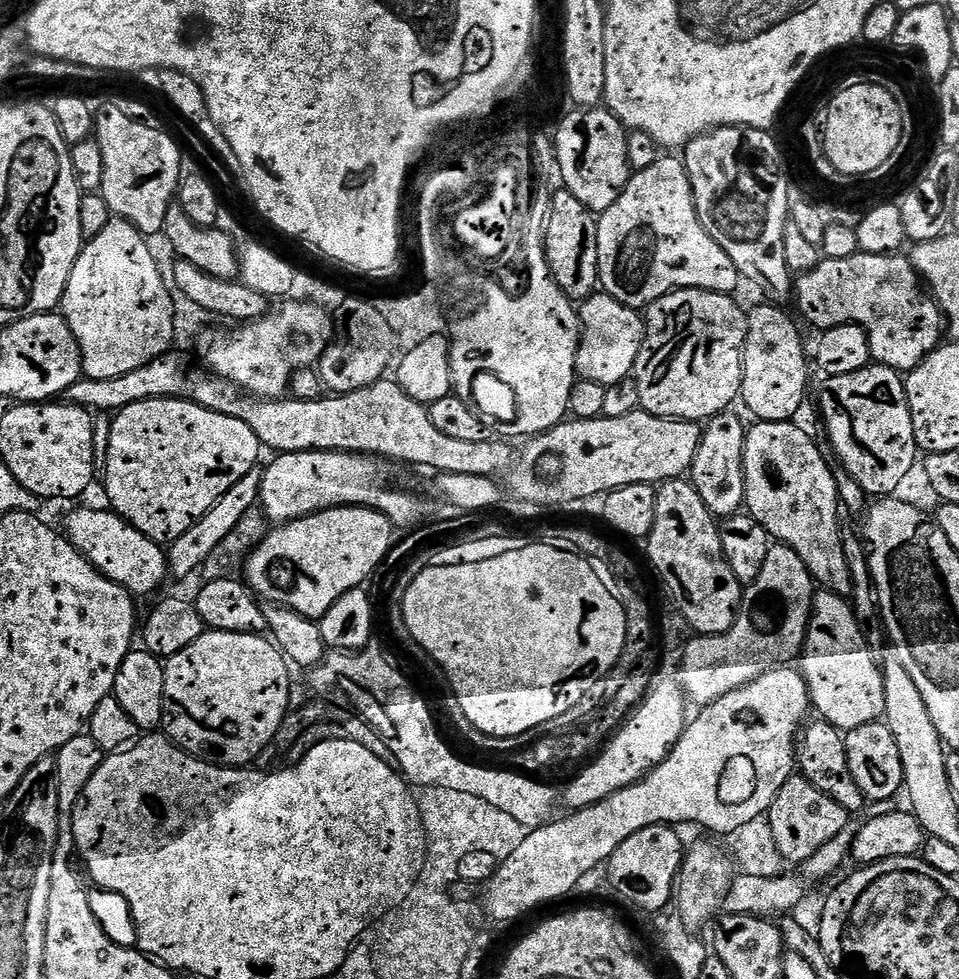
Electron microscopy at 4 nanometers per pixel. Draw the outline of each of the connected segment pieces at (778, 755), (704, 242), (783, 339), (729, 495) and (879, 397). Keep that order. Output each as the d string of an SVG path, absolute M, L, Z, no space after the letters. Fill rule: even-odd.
M792 666L772 668L746 687L726 694L713 704L703 705L699 709L700 717L697 720L695 717L687 725L686 738L681 738L673 746L667 761L653 768L636 784L610 794L610 798L594 806L569 811L569 816L564 816L561 820L556 818L540 828L531 829L522 846L499 861L499 867L486 884L482 905L488 911L489 918L516 920L519 916L534 911L539 904L552 904L563 896L573 895L583 875L599 869L612 859L614 850L618 850L626 838L638 834L638 830L649 828L651 824L701 824L708 832L736 832L747 824L755 825L755 820L767 813L782 786L794 774L797 767L798 733L805 727L804 719L812 708L812 698L808 695L804 673L797 669L795 672L794 669ZM731 760L745 760L752 767L748 797L737 804L728 804L727 798L720 793L720 775L727 770Z
M672 154L661 155L660 159L654 162L654 166L646 166L646 170L641 172L632 172L628 180L628 184L621 192L621 196L617 198L609 209L599 213L596 225L598 226L598 270L600 278L599 287L603 289L607 295L612 296L618 302L622 302L626 306L637 310L647 309L658 298L662 298L668 292L674 292L677 288L701 288L707 292L727 292L735 293L735 288L742 284L742 277L738 269L735 268L734 262L730 262L730 254L726 254L726 250L722 250L722 246L718 246L718 242L714 242L714 238L710 238L710 234L706 234L706 230L702 226L702 222L698 218L698 210L694 202L694 194L690 178L684 169L683 159L676 160Z
M763 302L757 308L748 308L746 315L748 317L748 340L744 343L744 377L742 378L742 386L740 387L740 396L742 404L749 408L756 415L757 421L791 421L796 411L804 404L804 395L808 392L808 364L810 368L810 356L804 353L804 340L800 337L800 332L796 329L796 324L787 316L783 307L777 306L775 303Z
M723 412L707 421L701 433L699 450L689 468L688 478L714 518L725 520L737 515L745 505L744 450L747 431L746 424L734 412Z
M873 363L854 374L830 376L820 388L820 412L824 415L824 428L828 431L828 440L841 460L842 468L856 480L872 498L888 498L897 489L898 482L907 473L918 458L914 422L910 418L908 395L904 389L901 373L886 367L885 364Z

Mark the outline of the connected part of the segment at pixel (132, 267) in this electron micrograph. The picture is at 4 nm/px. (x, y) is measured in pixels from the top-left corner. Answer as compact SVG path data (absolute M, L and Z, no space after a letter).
M114 218L106 230L102 230L102 234L85 243L78 262L74 262L70 282L64 291L62 315L78 342L84 376L89 380L122 378L122 374L130 374L130 370L138 370L138 366L146 366L154 358L169 351L173 347L172 340L177 339L172 293L166 283L165 273L154 264L144 233L130 221L119 218Z

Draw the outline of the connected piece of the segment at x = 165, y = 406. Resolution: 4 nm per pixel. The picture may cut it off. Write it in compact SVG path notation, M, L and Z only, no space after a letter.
M183 398L134 402L134 406L126 406L115 413L112 420L108 456L102 462L102 480L104 476L111 511L127 524L133 524L155 544L168 546L198 523L234 482L257 467L260 452L262 445L254 430L238 418L230 418Z

